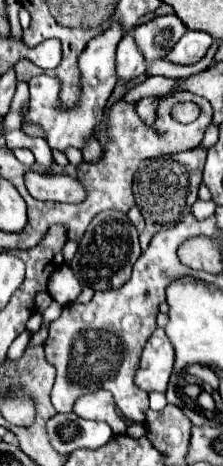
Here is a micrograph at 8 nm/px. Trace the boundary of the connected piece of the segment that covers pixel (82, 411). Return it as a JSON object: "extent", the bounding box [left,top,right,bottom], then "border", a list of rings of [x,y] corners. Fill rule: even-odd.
{"extent":[74,390,126,434],"border":[[[98,390],[86,396],[80,396],[74,404],[74,412],[88,420],[102,420],[106,422],[114,434],[126,434],[126,422],[118,416],[114,398],[106,390]]]}

